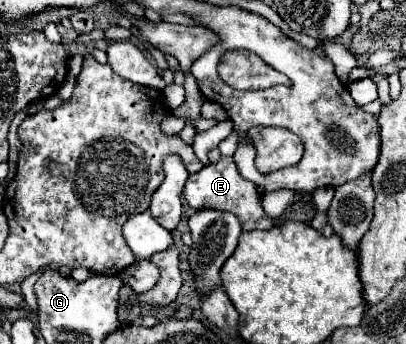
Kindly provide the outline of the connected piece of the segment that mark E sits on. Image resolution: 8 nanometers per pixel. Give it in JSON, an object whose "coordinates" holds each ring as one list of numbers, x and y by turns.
{"coordinates":[[221,157,221,161,217,165,207,165,203,167,199,173,191,175,183,187,183,193,185,201,189,203,189,207,193,209,205,209,205,207,211,207,211,209,219,209,219,211,229,211,233,213,243,231,253,231,253,229,269,229,273,227,273,219,269,219,265,213,263,213,263,207,261,207,261,195,257,191,257,187,253,187,251,181,245,180,237,171,233,157]]}

